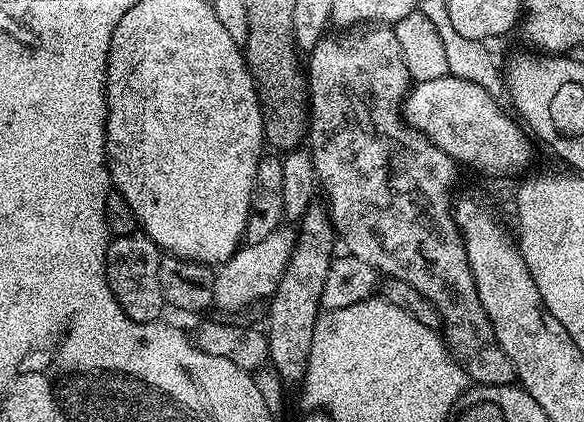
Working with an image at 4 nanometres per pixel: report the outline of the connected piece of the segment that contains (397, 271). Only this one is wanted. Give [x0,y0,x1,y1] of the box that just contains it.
[307,24,517,385]

